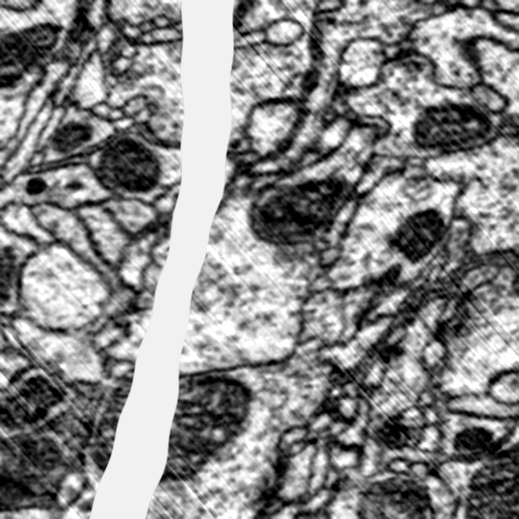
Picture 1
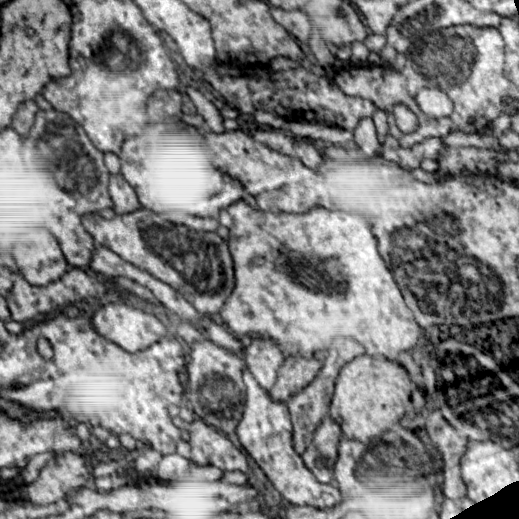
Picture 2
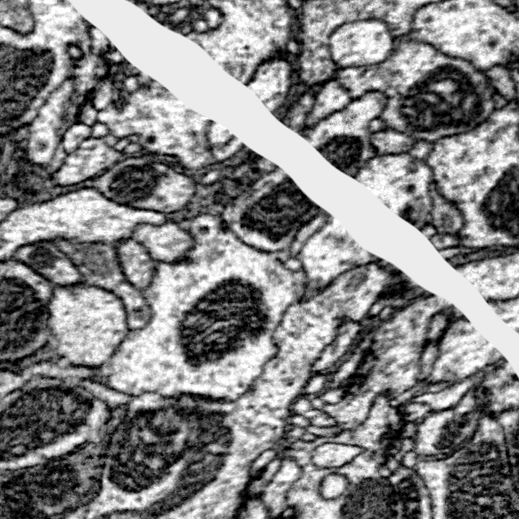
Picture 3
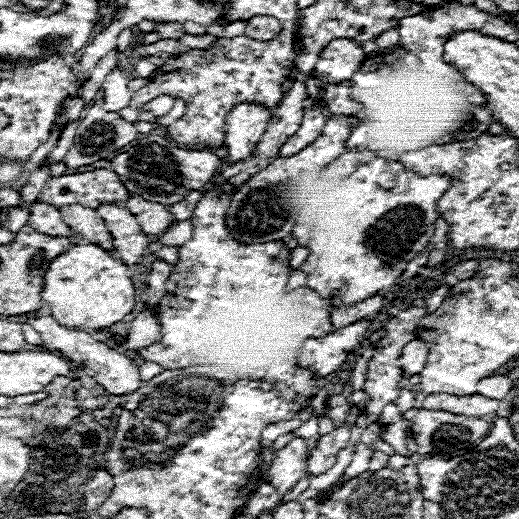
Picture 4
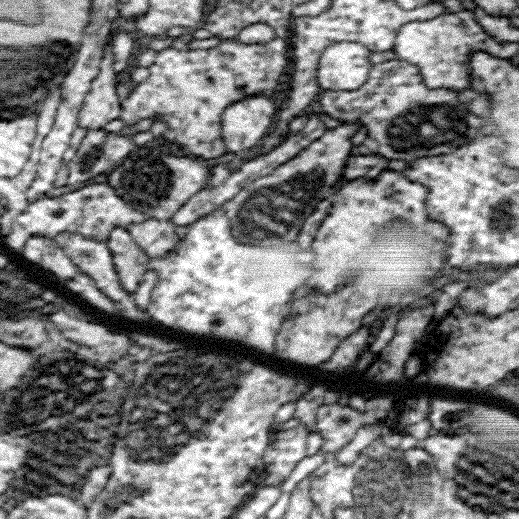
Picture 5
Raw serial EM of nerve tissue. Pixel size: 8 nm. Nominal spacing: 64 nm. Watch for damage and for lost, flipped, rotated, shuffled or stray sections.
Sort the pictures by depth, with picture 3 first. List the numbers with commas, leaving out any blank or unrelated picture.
3, 2, 5, 1, 4

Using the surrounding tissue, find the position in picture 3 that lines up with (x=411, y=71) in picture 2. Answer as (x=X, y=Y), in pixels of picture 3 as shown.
(x=371, y=477)

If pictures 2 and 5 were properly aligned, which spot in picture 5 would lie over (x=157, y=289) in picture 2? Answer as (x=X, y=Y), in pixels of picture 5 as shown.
(x=270, y=159)

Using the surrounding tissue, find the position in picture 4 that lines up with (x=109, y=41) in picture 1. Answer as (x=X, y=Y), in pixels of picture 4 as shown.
(x=130, y=45)

